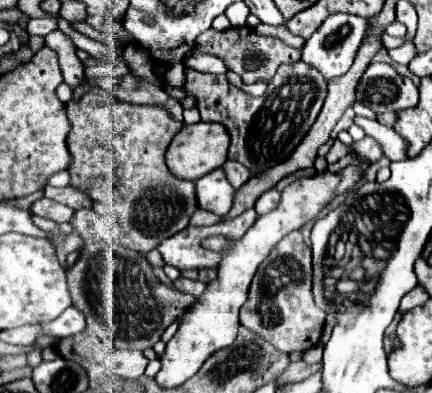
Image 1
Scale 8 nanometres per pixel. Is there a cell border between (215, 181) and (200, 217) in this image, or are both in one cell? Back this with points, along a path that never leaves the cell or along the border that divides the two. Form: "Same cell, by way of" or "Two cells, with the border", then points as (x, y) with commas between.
Two cells, with the border (198, 209), (207, 210), (208, 212), (211, 212), (212, 214), (217, 214), (221, 217)

